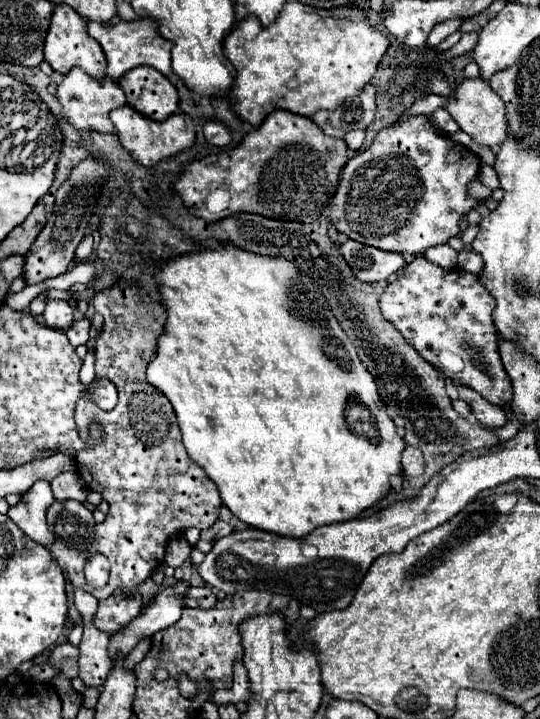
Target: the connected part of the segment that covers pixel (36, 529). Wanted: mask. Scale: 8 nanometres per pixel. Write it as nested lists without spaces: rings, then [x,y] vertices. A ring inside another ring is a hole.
[[[36,481],[36,485],[32,485],[32,489],[28,489],[28,493],[24,493],[14,507],[10,507],[8,517],[36,543],[48,545],[54,541],[46,525],[46,509],[52,501],[54,495],[50,491],[50,483]]]

